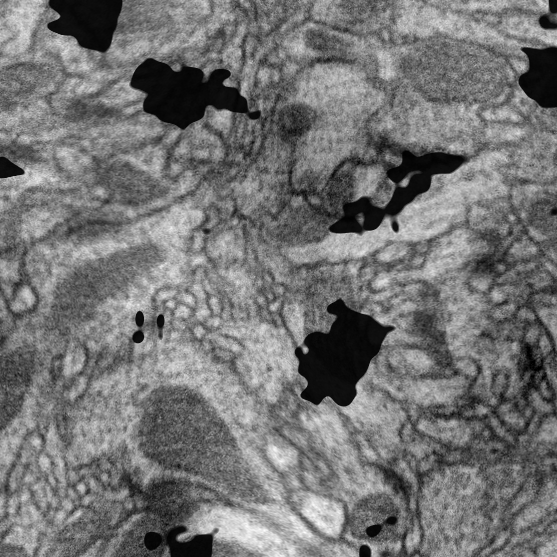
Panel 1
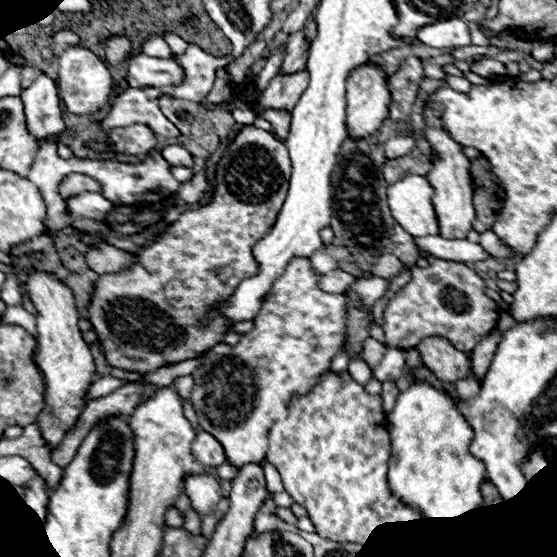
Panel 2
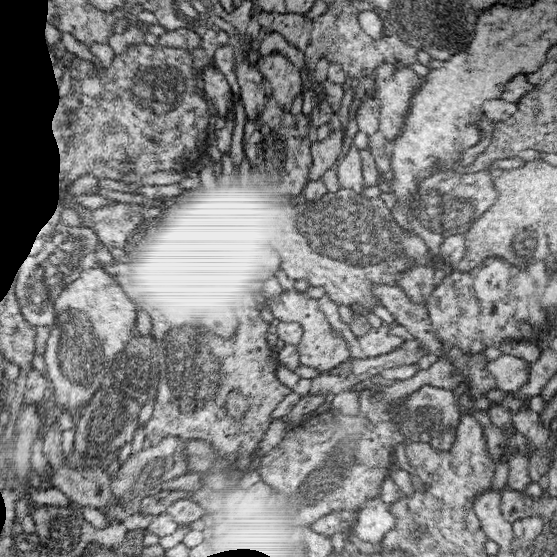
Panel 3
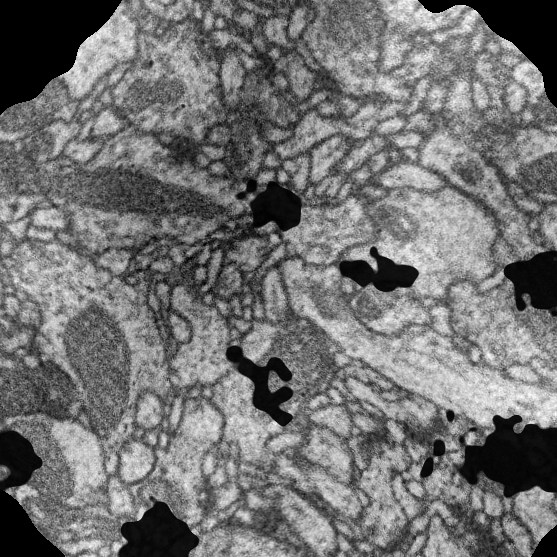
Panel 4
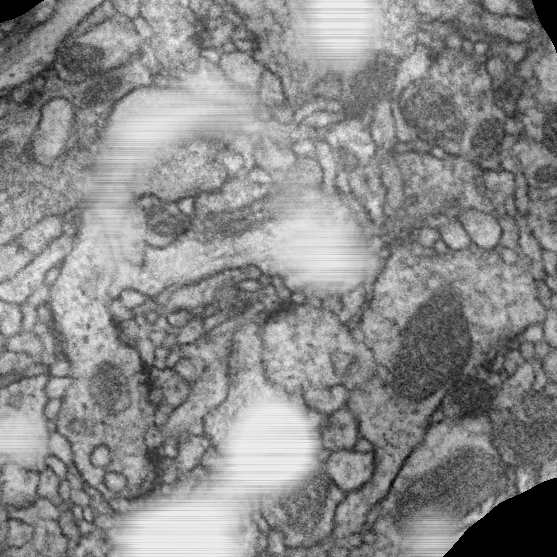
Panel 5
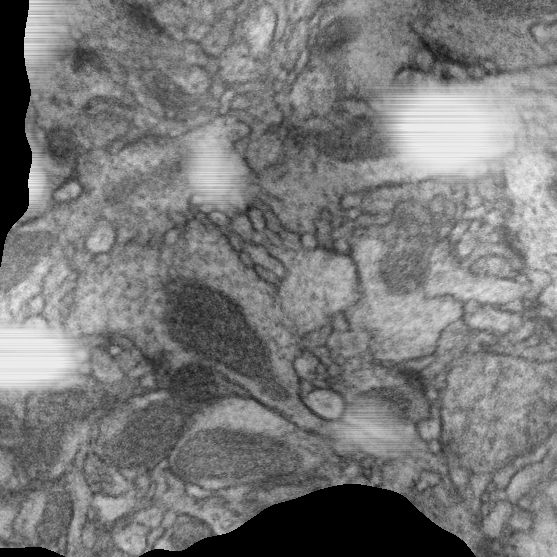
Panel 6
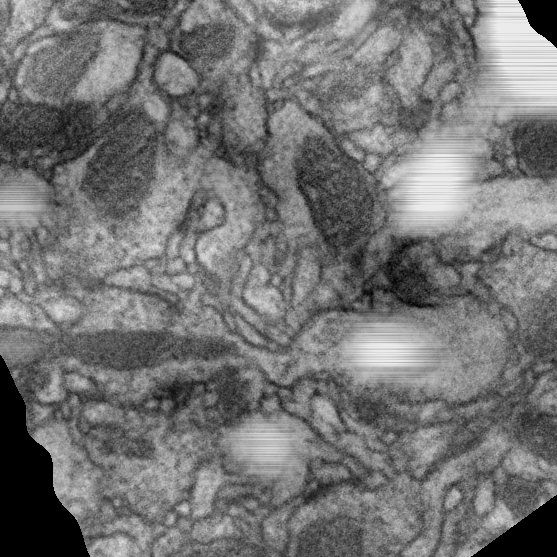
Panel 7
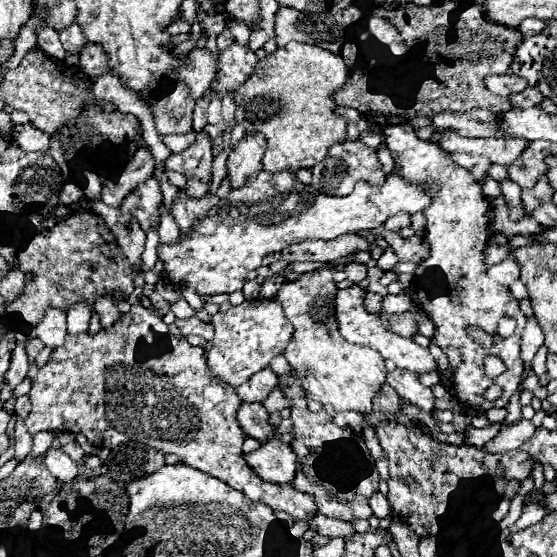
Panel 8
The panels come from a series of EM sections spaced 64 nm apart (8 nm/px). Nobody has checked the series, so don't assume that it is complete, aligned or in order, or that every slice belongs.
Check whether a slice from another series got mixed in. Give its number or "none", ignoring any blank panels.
2

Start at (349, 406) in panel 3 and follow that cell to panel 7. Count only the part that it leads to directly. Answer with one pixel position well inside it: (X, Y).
(193, 304)

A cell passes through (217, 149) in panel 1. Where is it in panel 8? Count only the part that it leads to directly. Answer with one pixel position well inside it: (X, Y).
(172, 111)

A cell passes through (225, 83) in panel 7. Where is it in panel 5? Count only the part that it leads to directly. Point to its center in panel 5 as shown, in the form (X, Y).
(298, 498)

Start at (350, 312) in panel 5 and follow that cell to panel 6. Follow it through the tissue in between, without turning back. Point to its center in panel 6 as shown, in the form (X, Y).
(258, 255)

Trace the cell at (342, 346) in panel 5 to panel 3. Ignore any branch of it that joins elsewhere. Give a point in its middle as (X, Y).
(319, 348)

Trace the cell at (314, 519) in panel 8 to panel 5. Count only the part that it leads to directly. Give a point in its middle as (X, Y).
(319, 556)

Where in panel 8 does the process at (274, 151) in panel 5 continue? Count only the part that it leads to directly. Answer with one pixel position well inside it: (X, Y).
(194, 189)

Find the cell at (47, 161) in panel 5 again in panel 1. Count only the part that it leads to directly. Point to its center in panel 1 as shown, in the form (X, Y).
(386, 66)

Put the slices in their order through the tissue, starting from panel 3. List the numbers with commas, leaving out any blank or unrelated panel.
3, 7, 4, 1, 6, 8, 5

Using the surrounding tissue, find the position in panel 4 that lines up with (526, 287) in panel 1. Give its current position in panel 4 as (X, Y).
(440, 490)

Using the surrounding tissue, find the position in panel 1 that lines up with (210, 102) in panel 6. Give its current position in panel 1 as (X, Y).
(166, 181)

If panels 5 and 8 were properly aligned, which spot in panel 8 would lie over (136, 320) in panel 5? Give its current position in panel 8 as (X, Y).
(401, 242)

